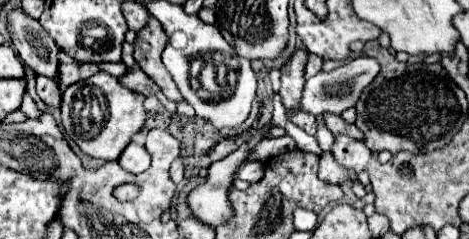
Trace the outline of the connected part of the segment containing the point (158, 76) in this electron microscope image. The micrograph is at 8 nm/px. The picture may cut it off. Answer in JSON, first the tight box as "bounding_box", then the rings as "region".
{"bounding_box":[134,17,182,103],"region":[[[150,17],[148,25],[138,33],[134,59],[142,67],[142,71],[162,89],[162,93],[170,101],[178,103],[178,101],[182,101],[182,95],[180,95],[178,87],[174,85],[174,81],[170,79],[170,73],[162,65],[162,49],[166,47],[166,41],[168,41],[168,37],[166,37],[166,31],[162,29],[160,21]]]}

